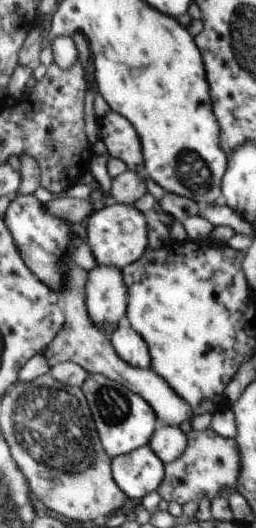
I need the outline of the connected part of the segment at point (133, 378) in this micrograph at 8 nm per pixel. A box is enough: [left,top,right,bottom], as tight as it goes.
[43,259,195,427]

